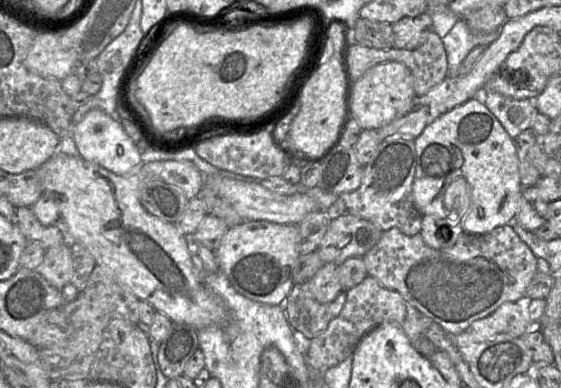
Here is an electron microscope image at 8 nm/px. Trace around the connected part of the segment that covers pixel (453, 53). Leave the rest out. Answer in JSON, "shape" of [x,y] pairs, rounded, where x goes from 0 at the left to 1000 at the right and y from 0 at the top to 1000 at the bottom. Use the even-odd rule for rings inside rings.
{"shape":[[[818,49],[799,88],[786,98],[797,139],[800,186],[815,183],[847,121],[877,113],[891,88],[891,72],[866,90],[843,88],[827,52]]]}

